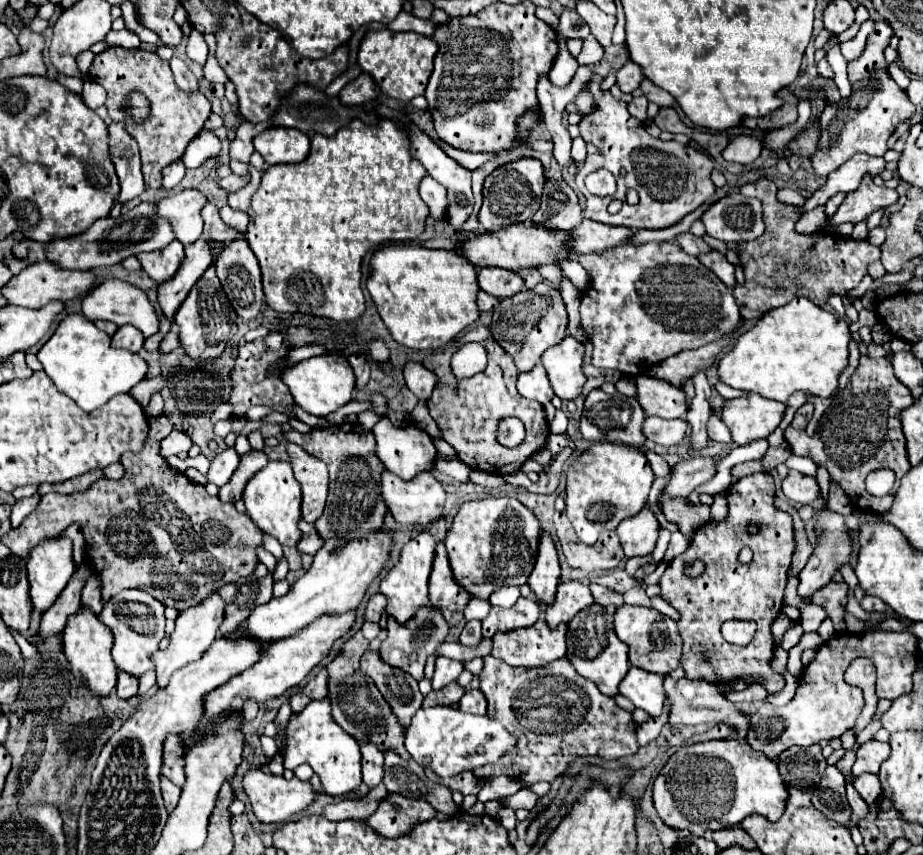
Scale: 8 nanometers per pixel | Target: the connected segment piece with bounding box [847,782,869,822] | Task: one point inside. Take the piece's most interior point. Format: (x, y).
(858, 807)

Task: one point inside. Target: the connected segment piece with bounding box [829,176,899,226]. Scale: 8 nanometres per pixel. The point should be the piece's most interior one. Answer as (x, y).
(859, 205)

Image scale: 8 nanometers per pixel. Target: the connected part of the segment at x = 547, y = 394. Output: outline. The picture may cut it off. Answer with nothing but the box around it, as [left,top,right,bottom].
[517,364,555,404]

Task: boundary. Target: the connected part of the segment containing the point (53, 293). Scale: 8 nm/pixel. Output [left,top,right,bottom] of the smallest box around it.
[3,262,95,308]

